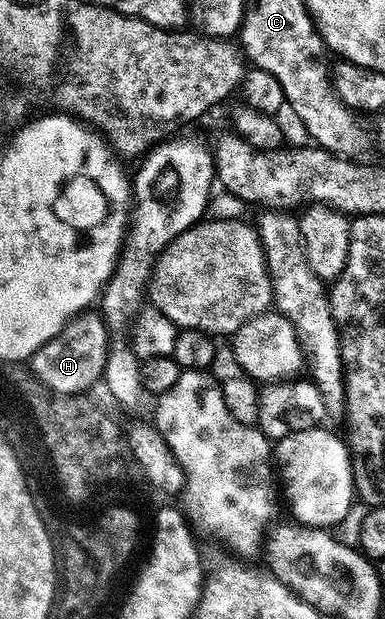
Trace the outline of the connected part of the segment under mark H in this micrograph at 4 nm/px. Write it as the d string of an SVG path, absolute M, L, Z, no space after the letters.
M83 313L62 329L59 334L43 344L33 356L29 365L32 375L38 382L44 384L50 391L67 393L68 395L82 394L94 383L100 382L106 367L106 355L109 352L109 335L102 317L95 313Z

